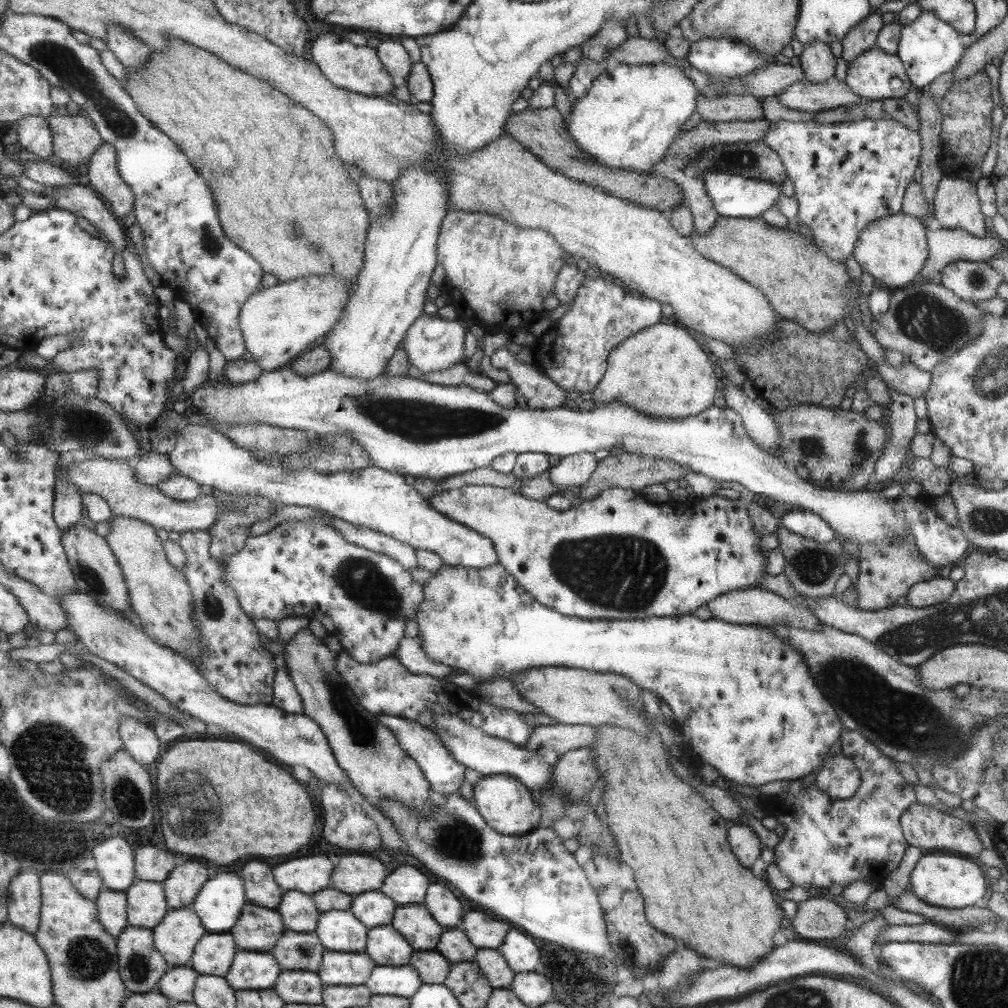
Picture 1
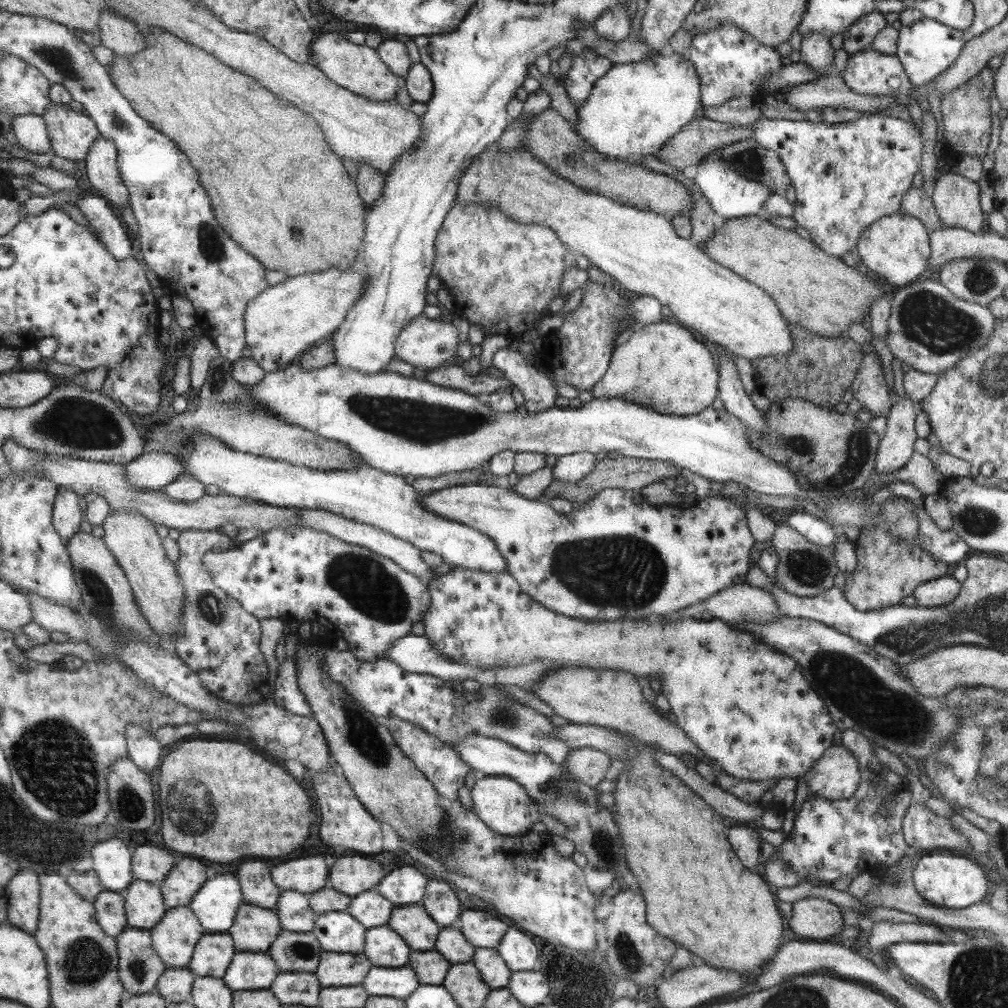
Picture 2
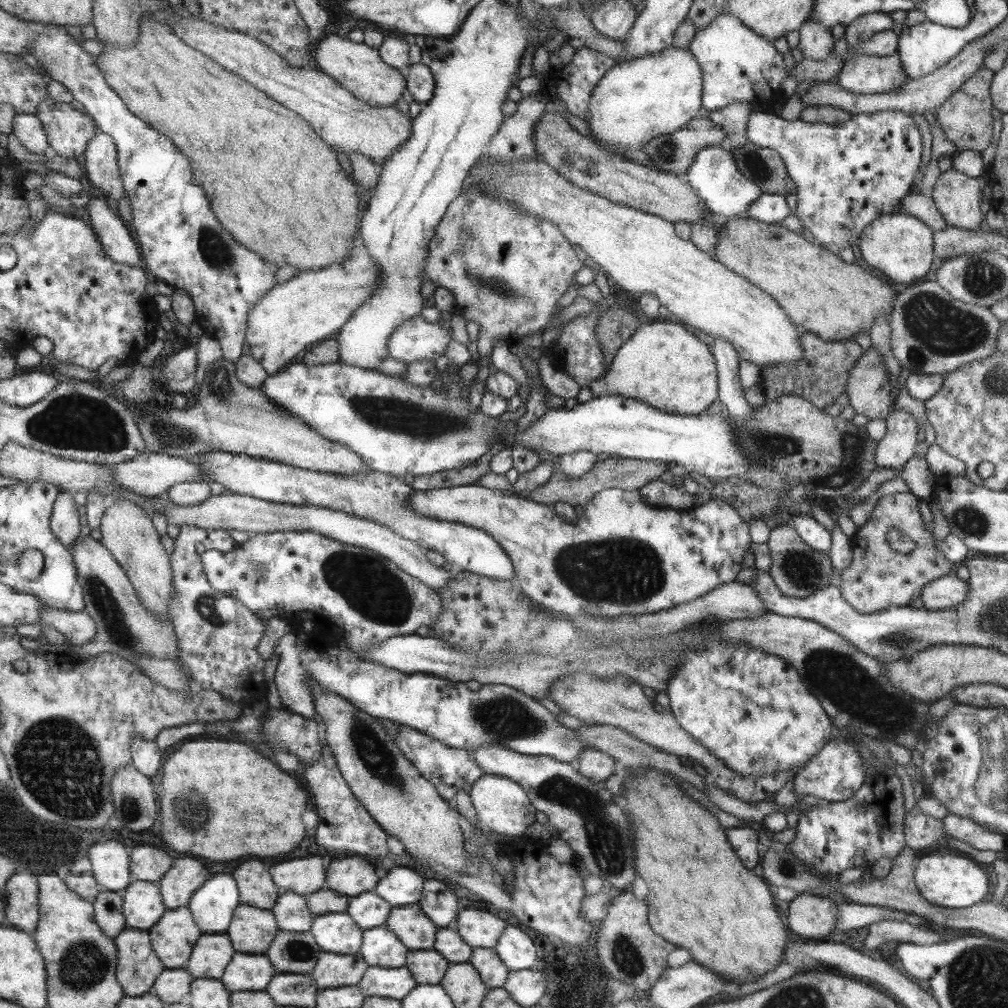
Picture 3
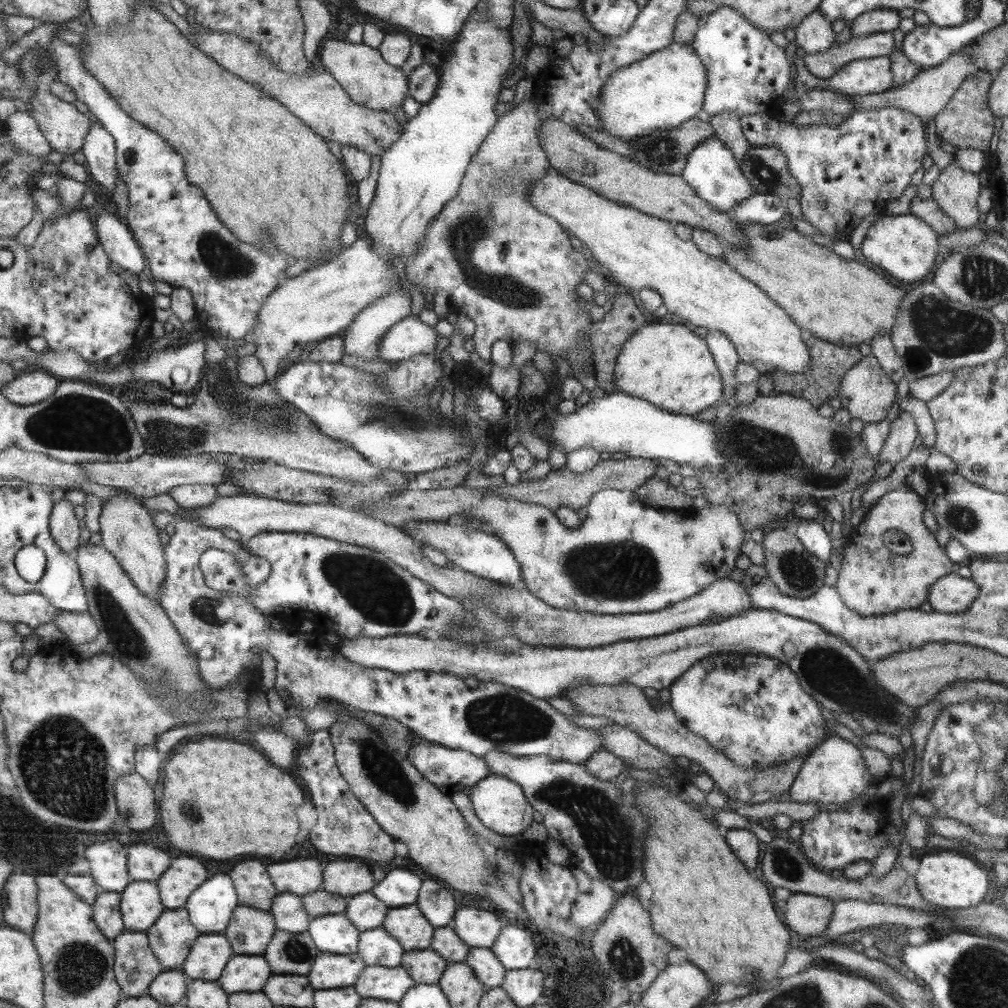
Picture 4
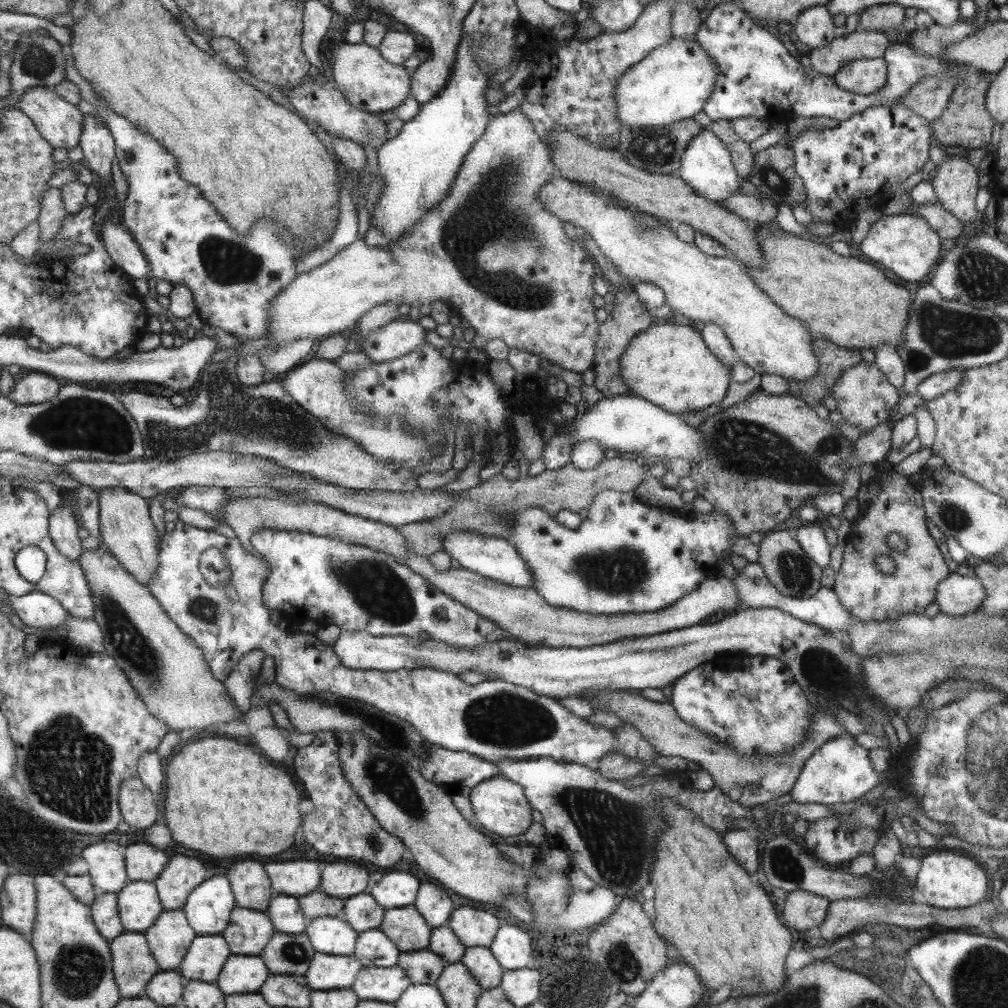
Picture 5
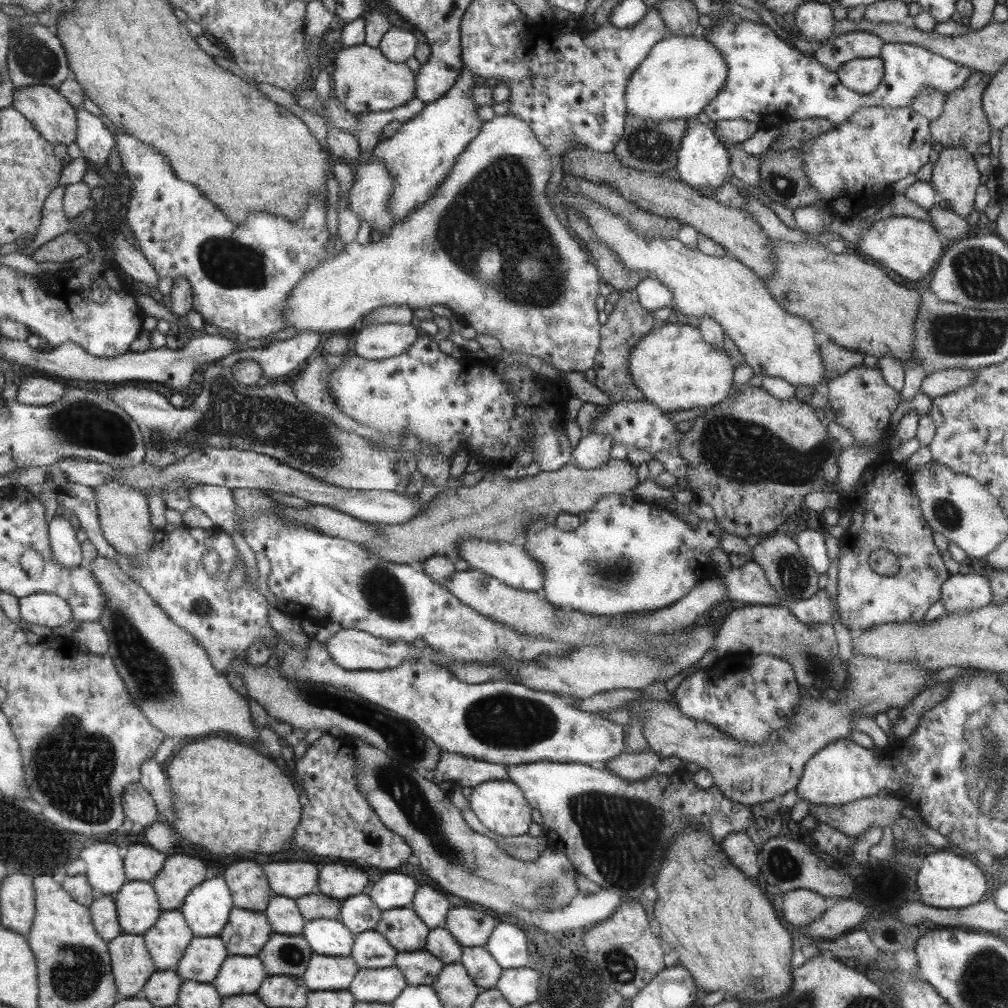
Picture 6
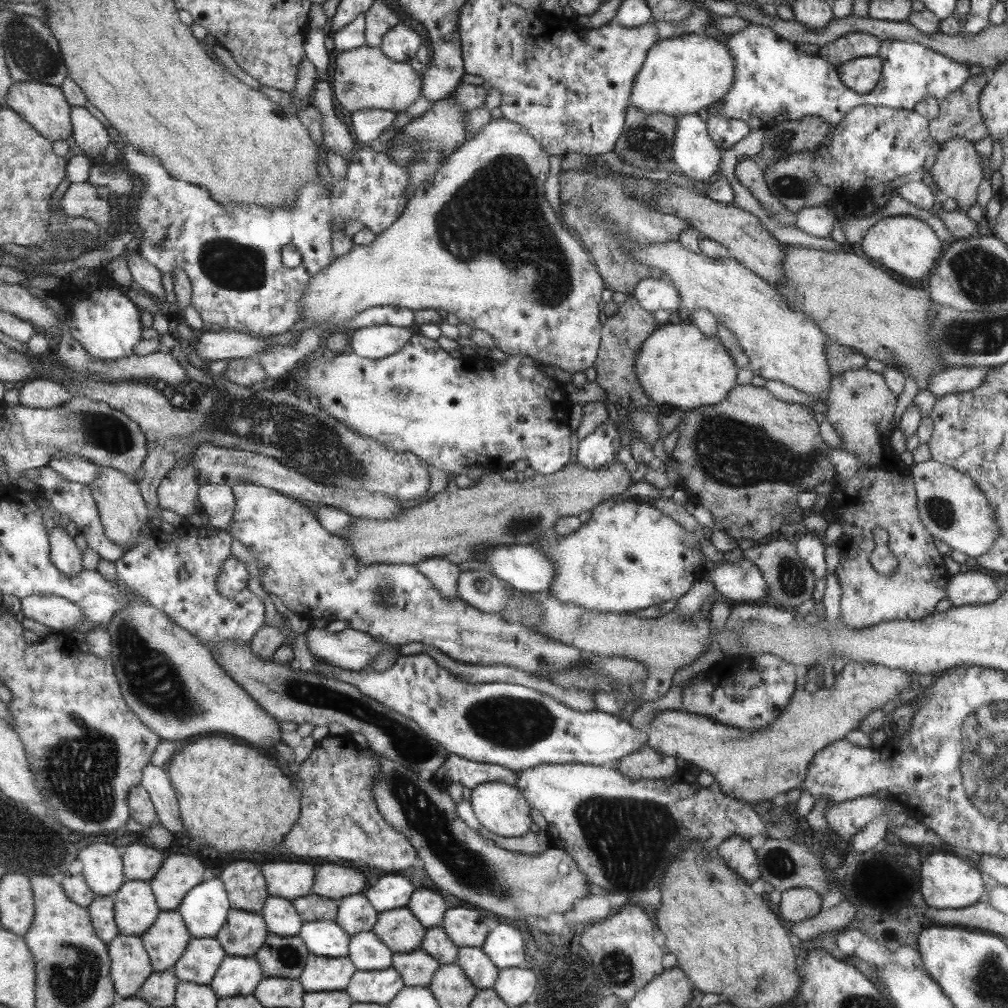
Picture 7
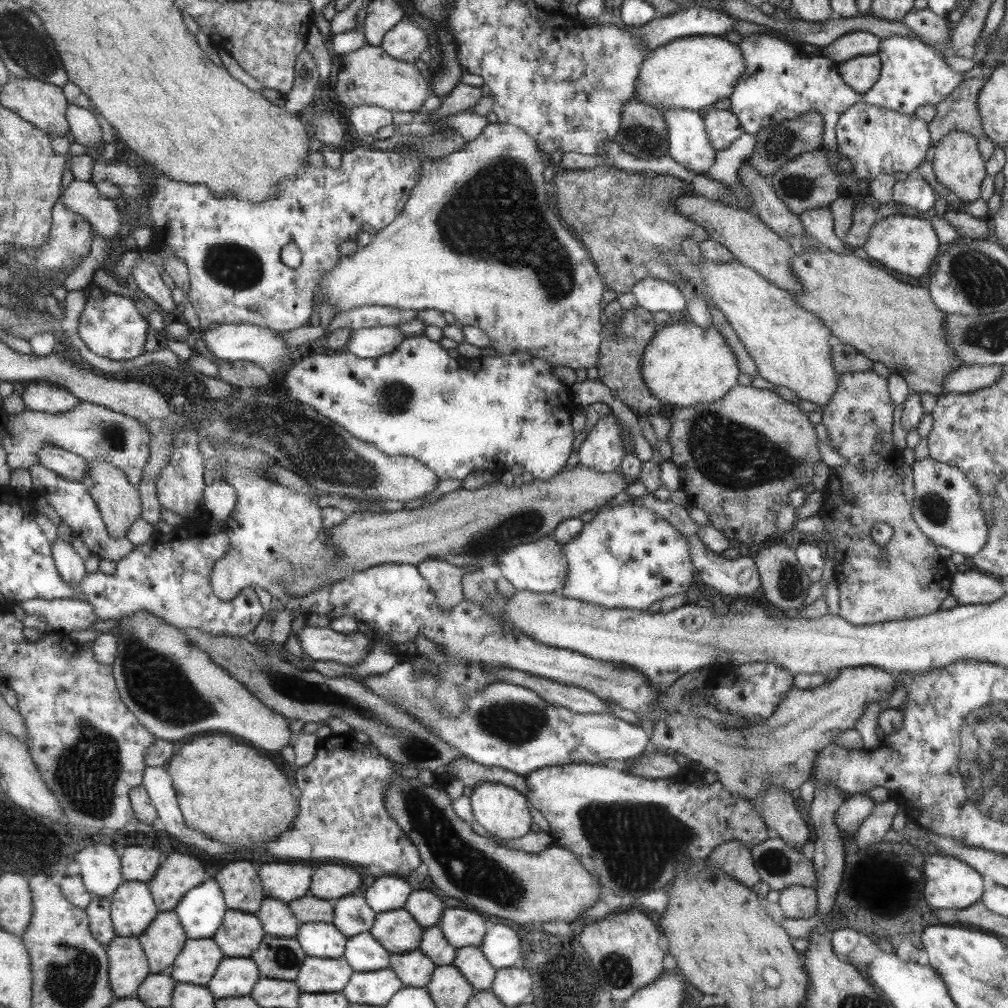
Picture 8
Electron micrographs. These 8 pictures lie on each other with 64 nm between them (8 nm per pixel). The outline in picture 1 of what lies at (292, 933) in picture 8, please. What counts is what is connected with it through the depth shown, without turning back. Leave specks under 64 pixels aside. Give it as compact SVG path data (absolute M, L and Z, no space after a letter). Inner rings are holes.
M286 891L282 898L282 904L276 909L281 913L286 928L294 932L315 932L318 921L321 920L321 912L310 894L302 891Z

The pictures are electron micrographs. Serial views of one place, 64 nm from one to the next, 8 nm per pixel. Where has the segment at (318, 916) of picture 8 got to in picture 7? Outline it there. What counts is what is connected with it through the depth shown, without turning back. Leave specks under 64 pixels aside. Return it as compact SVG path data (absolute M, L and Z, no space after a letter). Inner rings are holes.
M308 894L302 898L294 899L292 902L304 922L322 919L336 920L341 906L341 899L324 898L318 894Z

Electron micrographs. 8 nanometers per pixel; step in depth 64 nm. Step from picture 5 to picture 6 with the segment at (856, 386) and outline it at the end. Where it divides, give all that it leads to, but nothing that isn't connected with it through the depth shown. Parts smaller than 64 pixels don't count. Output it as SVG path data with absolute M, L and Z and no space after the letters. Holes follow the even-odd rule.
M864 364L858 366L857 368L850 369L848 372L845 372L840 376L834 377L834 380L828 382L827 386L828 402L832 407L832 412L834 412L834 418L836 418L835 422L840 424L842 428L846 428L846 430L854 436L853 444L856 444L856 446L878 446L878 444L881 444L883 446L882 452L877 452L877 458L874 459L874 461L872 461L863 471L862 476L858 479L858 483L856 483L856 489L852 489L848 495L841 495L842 506L839 511L844 508L852 510L852 522L849 529L846 531L845 536L852 536L852 538L856 538L856 530L858 530L858 550L860 550L858 554L860 554L860 558L862 558L862 552L866 552L866 560L868 560L868 554L874 550L874 570L878 570L878 574L886 574L887 577L882 578L882 576L878 576L876 572L872 572L872 570L868 568L868 562L856 562L856 564L854 564L854 578L850 578L850 576L848 576L848 580L842 580L839 578L837 582L837 604L838 608L840 608L841 623L848 629L854 631L854 633L858 633L862 632L864 629L871 629L872 627L888 623L911 623L916 622L916 620L922 620L926 612L928 612L928 608L940 600L940 596L942 596L942 585L944 585L951 576L948 574L946 566L944 566L944 560L942 560L942 556L940 556L938 548L934 546L934 540L932 540L932 530L926 526L924 511L921 508L921 498L917 494L916 483L913 481L912 471L906 468L906 464L899 464L898 468L894 468L894 472L892 472L892 484L890 484L890 478L888 478L888 476L890 476L890 472L888 472L888 474L874 474L874 470L878 470L880 466L884 466L884 464L888 464L888 462L890 462L891 452L884 451L884 446L888 444L887 438L888 434L890 434L890 429L888 428L888 424L890 424L890 416L892 416L892 412L894 412L894 410L898 408L898 404L900 404L900 392L896 392L896 390L889 385L886 378L878 368L867 367Z

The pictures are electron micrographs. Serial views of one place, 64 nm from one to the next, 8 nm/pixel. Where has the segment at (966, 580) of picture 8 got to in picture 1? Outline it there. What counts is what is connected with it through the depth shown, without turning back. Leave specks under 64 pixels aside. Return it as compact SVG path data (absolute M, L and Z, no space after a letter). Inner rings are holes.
M948 575L937 576L926 582L917 582L906 594L907 606L921 609L938 604L938 602L945 602L953 596L955 589L956 583Z

